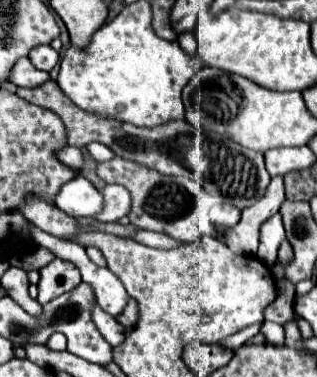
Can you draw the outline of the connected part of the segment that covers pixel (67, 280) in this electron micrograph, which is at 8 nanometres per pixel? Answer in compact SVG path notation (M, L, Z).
M53 259L49 265L45 265L41 269L37 301L41 305L45 305L51 299L75 289L75 285L79 285L79 281L81 281L81 273L73 263L63 261L63 259Z

